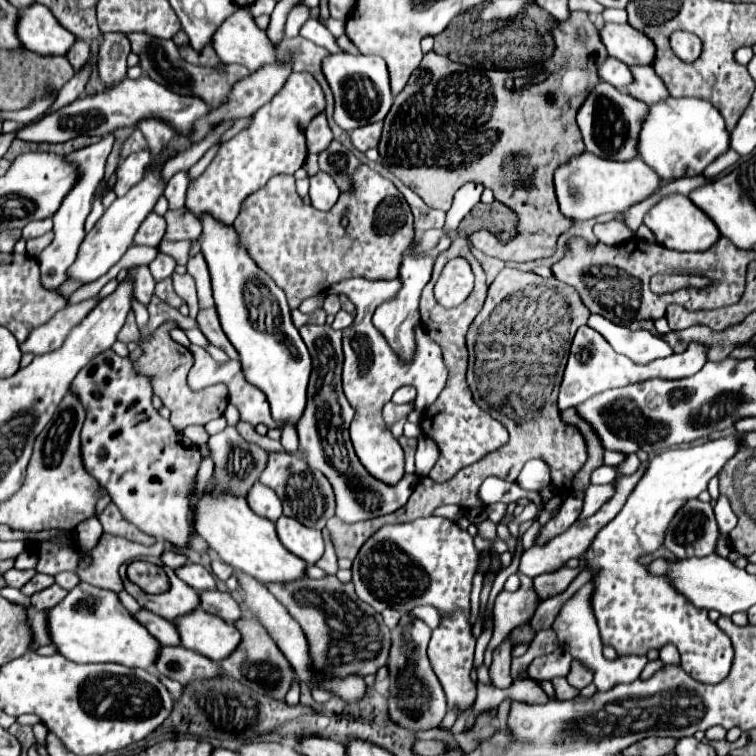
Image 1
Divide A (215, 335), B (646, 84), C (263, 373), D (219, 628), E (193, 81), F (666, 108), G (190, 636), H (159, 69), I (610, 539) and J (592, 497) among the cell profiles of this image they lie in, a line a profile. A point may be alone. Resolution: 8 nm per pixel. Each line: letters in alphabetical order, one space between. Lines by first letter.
A
B
C
D G
E H
F
I
J

